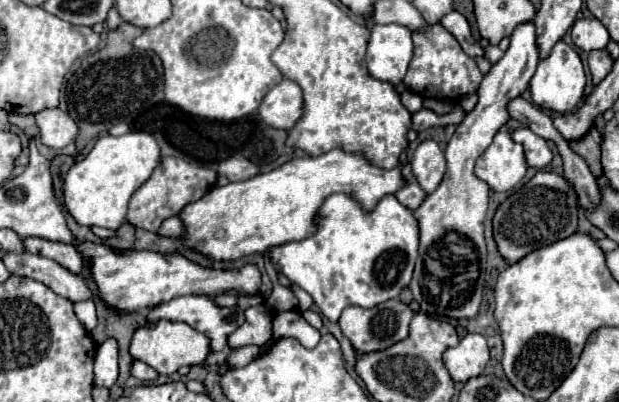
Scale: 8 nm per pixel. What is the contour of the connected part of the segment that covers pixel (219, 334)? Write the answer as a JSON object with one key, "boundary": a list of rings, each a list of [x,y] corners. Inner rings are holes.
{"boundary":[[[185,295],[185,297],[175,297],[167,303],[161,303],[159,307],[151,309],[147,315],[149,321],[159,321],[159,319],[171,319],[171,321],[185,321],[199,333],[207,335],[211,351],[221,351],[227,345],[227,337],[245,323],[245,311],[239,307],[219,307],[213,297],[209,295]]]}

